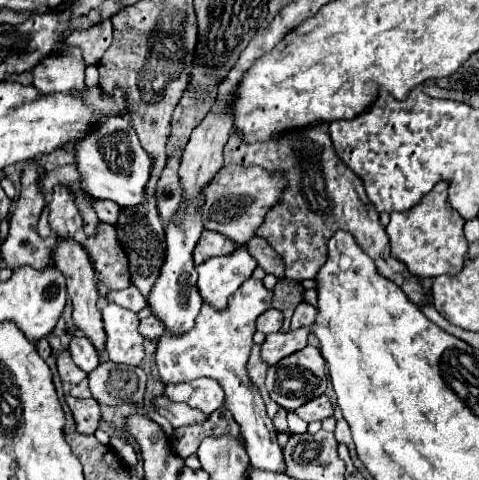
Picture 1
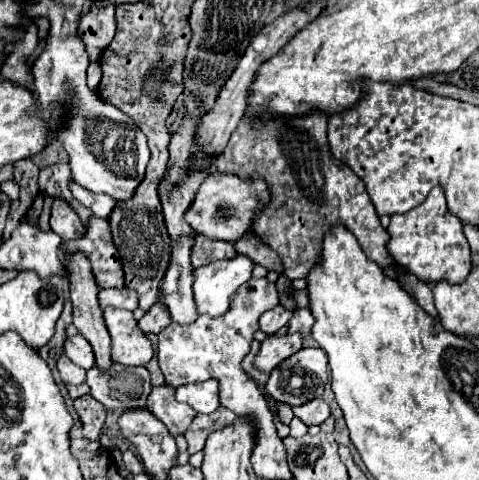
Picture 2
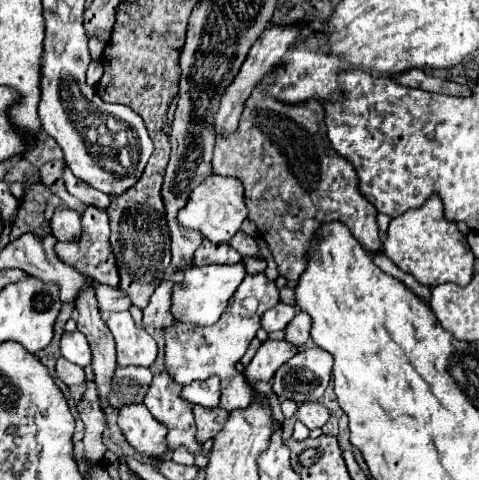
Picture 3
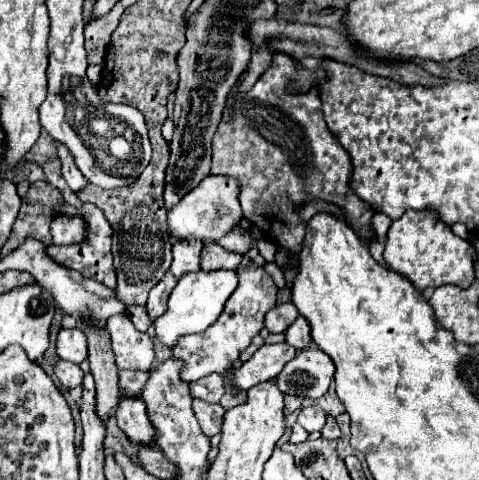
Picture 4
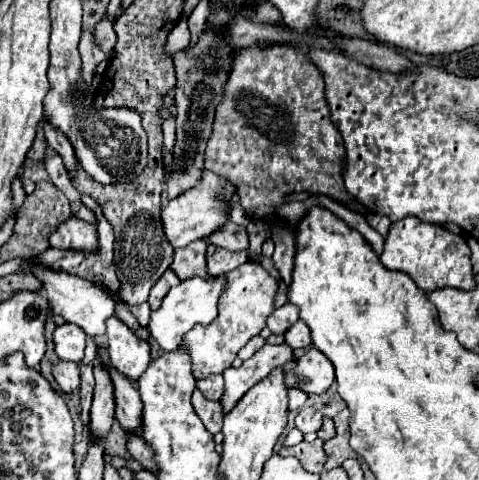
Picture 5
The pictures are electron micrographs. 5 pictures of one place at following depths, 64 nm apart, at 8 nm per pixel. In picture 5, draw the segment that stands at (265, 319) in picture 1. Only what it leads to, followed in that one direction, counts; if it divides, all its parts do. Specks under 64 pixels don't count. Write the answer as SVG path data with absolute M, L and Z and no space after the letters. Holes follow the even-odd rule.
M284 304L268 316L268 328L272 334L284 334L296 320L298 320L298 308L292 304Z

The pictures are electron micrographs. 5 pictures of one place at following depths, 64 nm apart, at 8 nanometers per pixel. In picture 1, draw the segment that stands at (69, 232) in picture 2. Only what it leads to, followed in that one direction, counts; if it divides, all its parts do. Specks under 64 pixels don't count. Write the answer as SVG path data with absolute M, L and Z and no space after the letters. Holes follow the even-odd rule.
M56 186L52 194L52 202L48 204L48 220L50 228L58 236L74 236L78 228L82 228L82 216L74 204L74 196L68 186Z

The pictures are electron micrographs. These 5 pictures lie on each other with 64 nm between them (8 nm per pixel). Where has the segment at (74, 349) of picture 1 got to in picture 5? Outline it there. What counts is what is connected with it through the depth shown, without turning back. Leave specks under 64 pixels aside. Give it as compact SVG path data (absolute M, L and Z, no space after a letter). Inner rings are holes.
M64 324L54 330L54 344L56 344L56 354L60 360L72 360L80 364L84 358L84 348L86 348L86 336L76 328L76 324Z

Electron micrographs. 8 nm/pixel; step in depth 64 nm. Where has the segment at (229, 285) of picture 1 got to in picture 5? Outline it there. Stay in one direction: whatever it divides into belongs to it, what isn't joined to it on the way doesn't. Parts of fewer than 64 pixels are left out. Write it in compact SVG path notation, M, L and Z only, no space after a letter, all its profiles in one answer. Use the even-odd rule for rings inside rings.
M220 274L220 276L210 276L208 280L204 278L188 278L188 280L182 280L178 286L174 286L162 306L150 314L150 324L148 324L148 330L150 334L156 338L156 342L160 344L160 348L164 348L166 352L172 352L178 348L182 336L192 330L196 324L210 324L216 316L218 316L218 300L222 296L222 292L226 290L226 284L228 284L228 278L226 274Z

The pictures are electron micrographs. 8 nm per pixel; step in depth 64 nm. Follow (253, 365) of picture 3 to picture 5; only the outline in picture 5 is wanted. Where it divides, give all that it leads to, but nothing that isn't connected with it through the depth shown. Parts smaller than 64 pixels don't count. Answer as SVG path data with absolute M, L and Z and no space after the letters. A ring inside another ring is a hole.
M264 344L252 358L242 362L240 368L228 368L222 376L226 380L226 392L220 400L224 412L230 412L232 406L260 380L264 380L272 370L282 368L294 358L294 350L288 344L270 346Z

